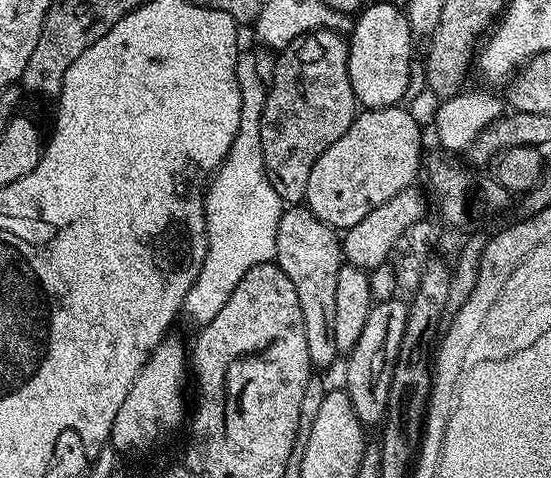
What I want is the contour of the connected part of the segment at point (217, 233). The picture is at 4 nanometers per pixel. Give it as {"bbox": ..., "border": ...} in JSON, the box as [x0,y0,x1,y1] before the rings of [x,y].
{"bbox":[183,51,283,327],"border":[[[245,51],[237,54],[237,78],[241,92],[239,131],[228,157],[217,168],[205,191],[205,233],[209,236],[209,246],[197,281],[191,291],[187,291],[183,306],[184,316],[189,316],[194,327],[211,323],[211,319],[219,315],[223,303],[231,299],[231,291],[239,287],[239,279],[243,279],[251,267],[259,267],[277,256],[275,235],[279,231],[283,202],[267,179],[261,138],[267,81],[261,78],[256,59]]]}

